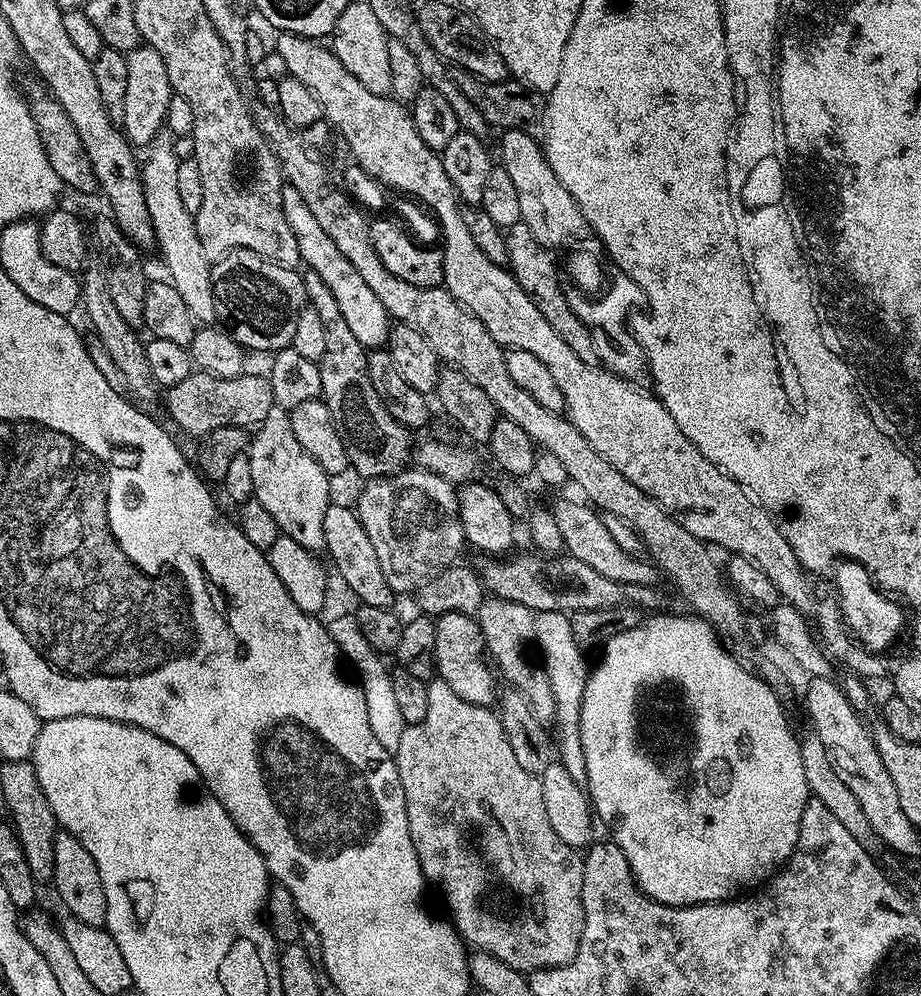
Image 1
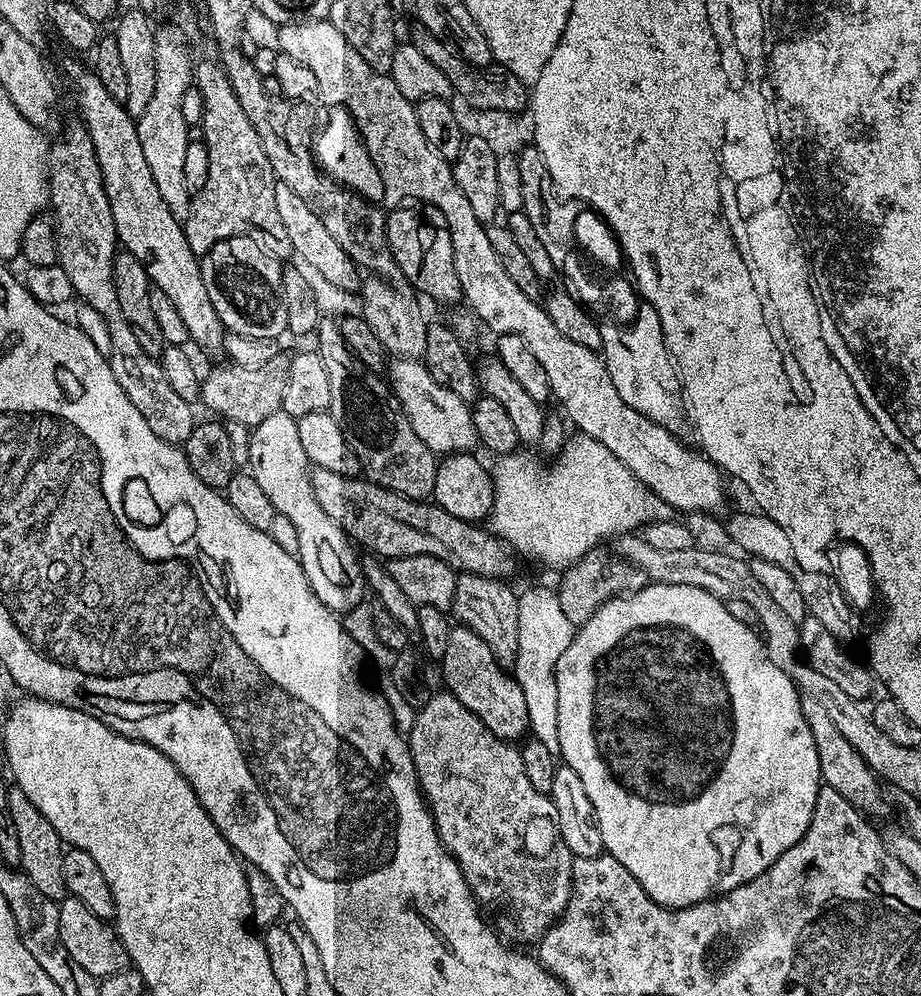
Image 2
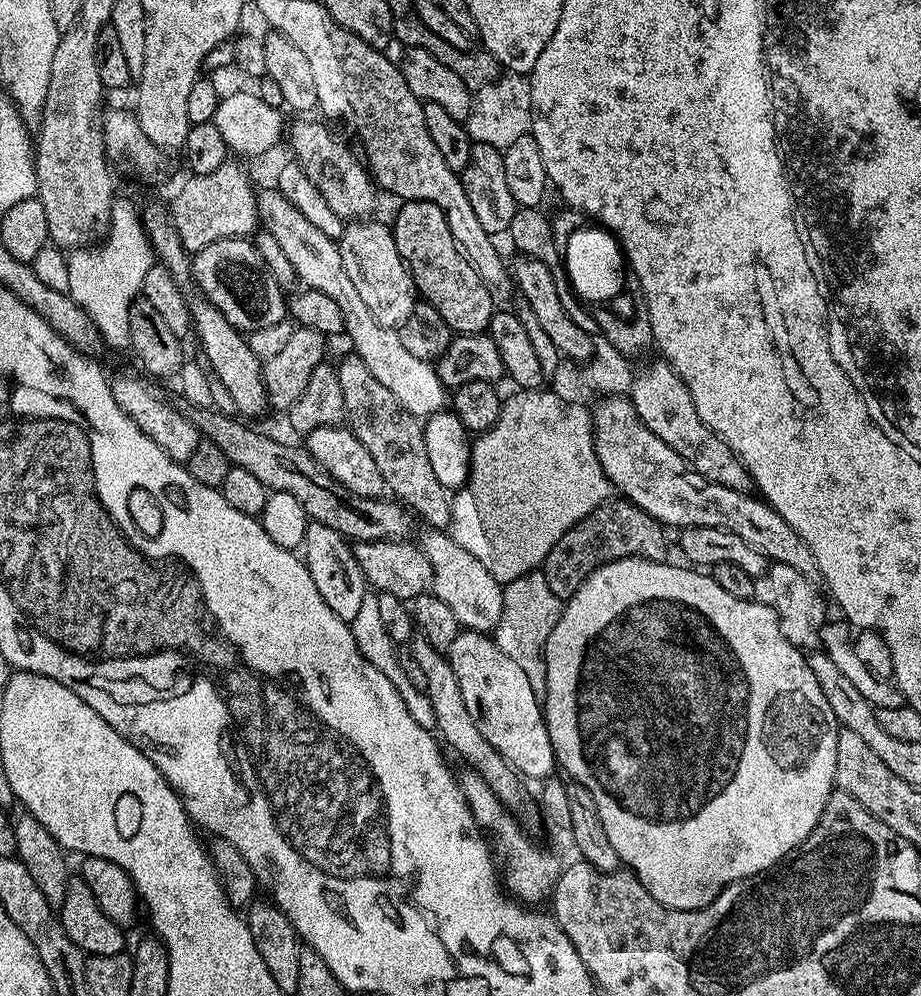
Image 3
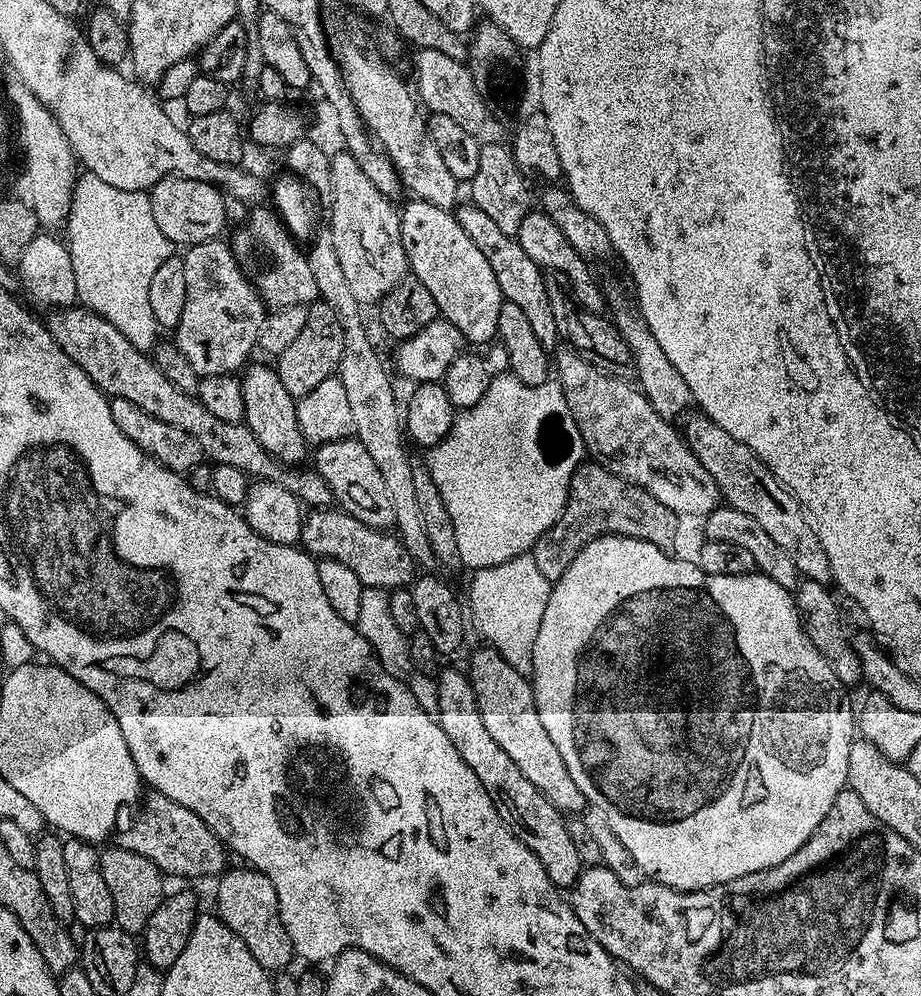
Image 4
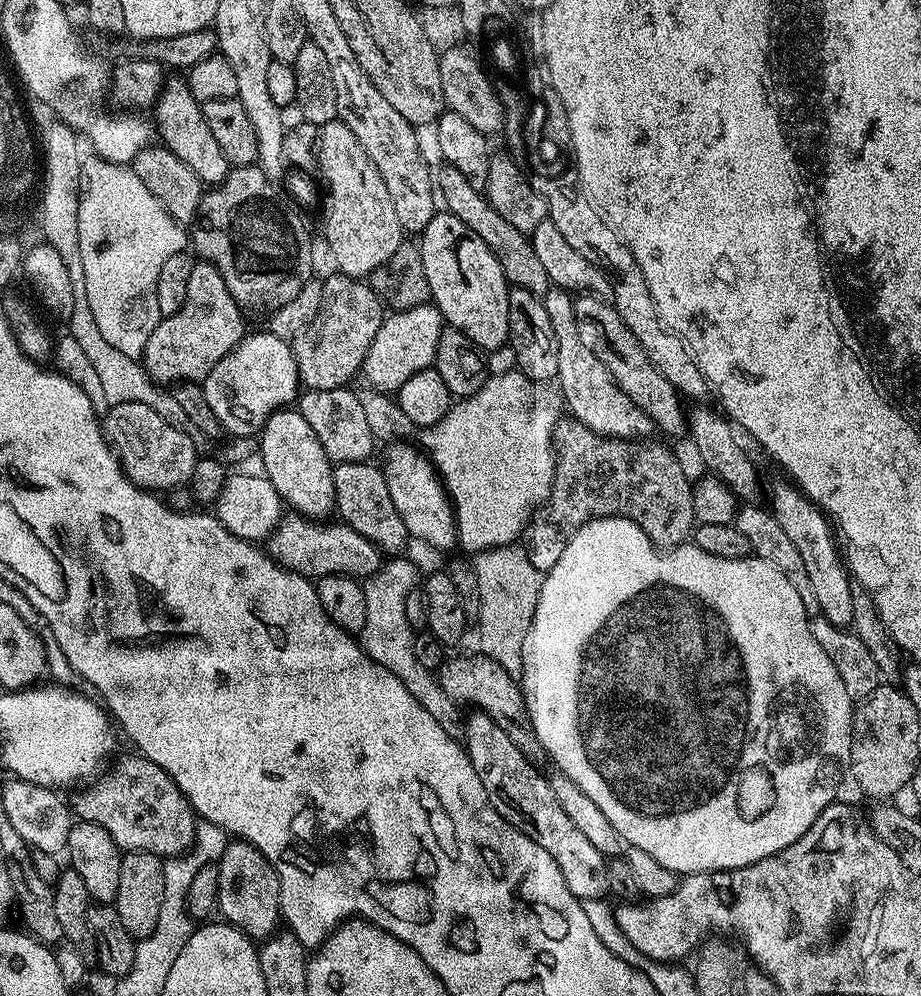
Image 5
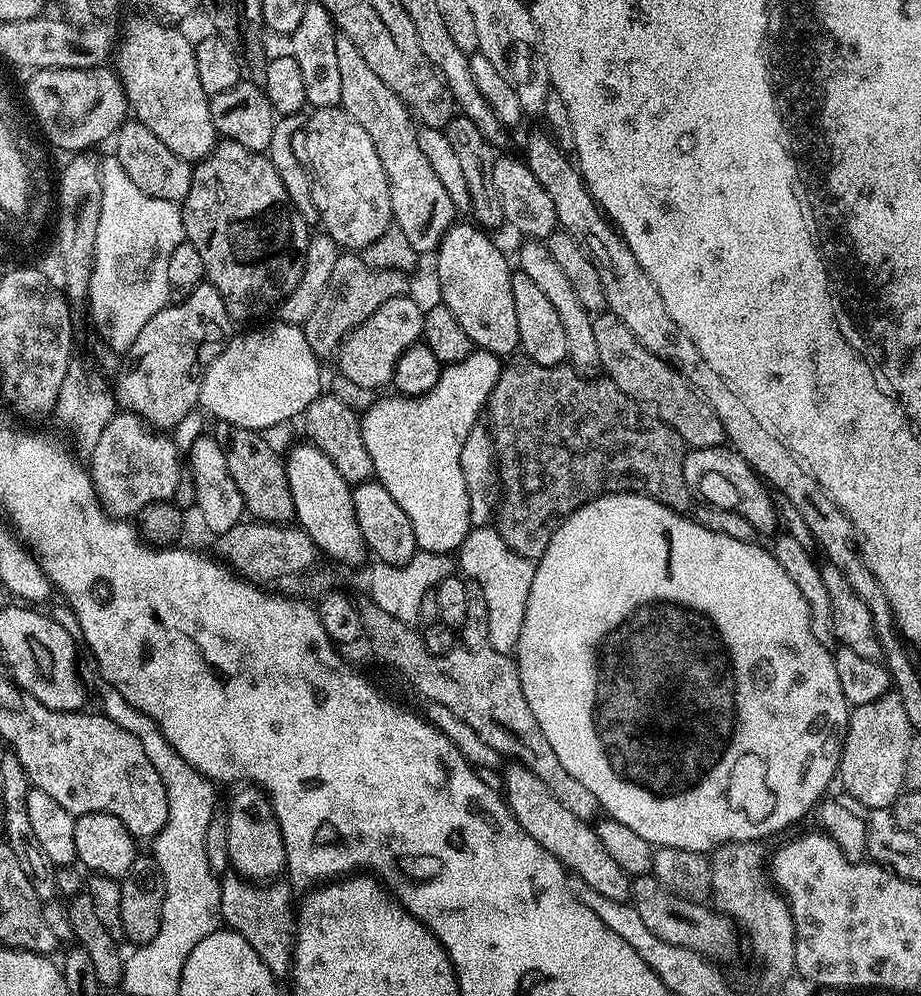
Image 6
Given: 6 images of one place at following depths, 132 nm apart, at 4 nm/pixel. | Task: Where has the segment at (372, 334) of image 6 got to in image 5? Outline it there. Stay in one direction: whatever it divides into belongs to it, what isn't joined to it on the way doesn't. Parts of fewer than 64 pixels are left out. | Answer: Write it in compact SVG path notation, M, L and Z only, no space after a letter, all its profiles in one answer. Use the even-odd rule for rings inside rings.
M431 302L419 304L405 312L393 311L385 315L378 334L374 334L374 342L370 342L370 350L366 350L362 369L362 376L368 379L365 381L377 392L394 394L402 386L402 382L410 378L410 374L435 365L438 338L444 327L444 315Z

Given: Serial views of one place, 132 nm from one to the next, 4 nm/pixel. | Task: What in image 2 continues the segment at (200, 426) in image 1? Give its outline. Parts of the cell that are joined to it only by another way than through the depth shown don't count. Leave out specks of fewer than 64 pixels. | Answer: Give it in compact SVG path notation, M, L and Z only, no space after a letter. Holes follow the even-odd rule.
M277 358L258 370L229 363L228 368L216 368L200 381L199 403L204 403L212 412L221 412L224 420L242 422L249 430L258 422L266 422L270 414L282 409L282 390L286 390L288 360Z

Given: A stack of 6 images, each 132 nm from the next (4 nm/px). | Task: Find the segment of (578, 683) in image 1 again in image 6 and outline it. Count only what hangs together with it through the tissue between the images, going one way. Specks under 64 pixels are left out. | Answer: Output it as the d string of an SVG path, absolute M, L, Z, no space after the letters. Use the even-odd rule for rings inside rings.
M495 526L469 528L466 538L460 543L459 556L461 568L459 571L468 580L478 582L478 586L482 586L482 594L486 594L486 618L490 618L487 647L503 656L512 656L518 646L518 638L522 634L522 618L526 614L526 598L530 598L530 582L534 582L535 563L514 554L514 550L510 550L510 546L502 542L502 534Z

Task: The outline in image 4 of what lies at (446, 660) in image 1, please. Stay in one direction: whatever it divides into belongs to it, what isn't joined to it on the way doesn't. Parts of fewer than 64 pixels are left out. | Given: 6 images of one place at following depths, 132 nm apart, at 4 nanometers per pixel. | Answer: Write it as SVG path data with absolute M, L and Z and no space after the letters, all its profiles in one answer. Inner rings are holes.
M480 646L473 654L468 668L482 722L486 726L486 731L494 738L494 742L498 742L498 746L506 750L514 766L518 766L518 770L522 770L522 774L530 778L534 786L538 786L541 794L561 814L583 813L589 807L588 800L582 794L582 790L574 786L574 778L570 778L566 770L566 761L562 759L558 746L554 746L550 734L546 734L542 718L538 718L536 699L529 677L518 674L518 670L514 670L514 666L510 666L510 662L502 658L502 654L487 646Z

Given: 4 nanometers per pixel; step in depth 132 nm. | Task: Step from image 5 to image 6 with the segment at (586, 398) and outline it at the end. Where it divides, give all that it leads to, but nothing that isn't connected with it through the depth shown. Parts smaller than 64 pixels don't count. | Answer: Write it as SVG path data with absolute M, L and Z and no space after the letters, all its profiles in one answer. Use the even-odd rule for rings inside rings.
M531 238L525 239L523 243L524 245L520 248L519 271L525 272L554 305L554 310L557 311L558 318L562 321L562 330L566 333L566 350L571 367L577 370L588 370L584 368L592 367L595 369L600 359L598 358L598 346L594 343L593 313L588 312L586 306L582 306L582 301L574 294L574 289L571 288L565 272L559 268L558 262L554 262L554 258L550 258L547 243Z

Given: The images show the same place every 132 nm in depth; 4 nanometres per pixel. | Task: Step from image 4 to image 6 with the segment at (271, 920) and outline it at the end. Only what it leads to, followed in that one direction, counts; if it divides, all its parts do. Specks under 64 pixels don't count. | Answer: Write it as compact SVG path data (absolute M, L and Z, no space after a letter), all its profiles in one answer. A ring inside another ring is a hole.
M244 786L226 809L230 838L230 868L251 882L268 882L279 877L286 868L286 850L280 827L267 795L255 786Z

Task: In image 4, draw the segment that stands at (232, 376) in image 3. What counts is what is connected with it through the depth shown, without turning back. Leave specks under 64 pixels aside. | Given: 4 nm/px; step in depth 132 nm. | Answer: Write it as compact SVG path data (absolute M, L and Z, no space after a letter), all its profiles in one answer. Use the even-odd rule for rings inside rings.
M249 363L242 372L242 394L244 395L243 423L258 438L258 442L276 460L293 466L299 465L300 460L307 452L310 445L304 439L302 430L298 426L298 414L296 413L297 397L282 386L282 378L276 372L275 367L264 364Z

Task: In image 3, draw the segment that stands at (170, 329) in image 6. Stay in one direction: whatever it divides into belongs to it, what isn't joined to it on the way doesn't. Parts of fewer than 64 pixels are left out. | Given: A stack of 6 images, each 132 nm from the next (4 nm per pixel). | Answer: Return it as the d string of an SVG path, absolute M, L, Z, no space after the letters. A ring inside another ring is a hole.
M233 238L210 242L202 251L192 256L191 279L196 280L199 291L205 300L209 300L226 318L247 334L262 326L282 322L286 318L286 296L270 274L262 254L258 254L255 243L248 238Z

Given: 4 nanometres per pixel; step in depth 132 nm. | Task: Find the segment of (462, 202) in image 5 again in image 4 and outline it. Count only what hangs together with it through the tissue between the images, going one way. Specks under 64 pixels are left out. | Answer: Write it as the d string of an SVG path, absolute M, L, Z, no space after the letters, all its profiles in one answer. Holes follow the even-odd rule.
M471 202L465 204L464 206L463 204L456 206L454 210L455 218L466 231L466 234L470 236L474 246L477 246L478 250L485 255L486 262L489 263L494 272L494 278L498 281L499 292L502 293L505 300L521 307L543 348L549 352L555 351L560 344L559 332L557 322L554 319L553 307L546 292L543 269L530 258L526 250L522 249L515 237L504 234L495 225L495 221L492 221L491 217L483 213L475 204Z

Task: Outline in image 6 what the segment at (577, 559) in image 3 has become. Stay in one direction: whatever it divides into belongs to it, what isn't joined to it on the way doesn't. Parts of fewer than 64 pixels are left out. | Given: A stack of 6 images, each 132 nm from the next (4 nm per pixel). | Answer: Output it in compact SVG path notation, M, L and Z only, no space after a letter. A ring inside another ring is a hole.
M512 358L501 367L498 382L494 382L494 390L490 394L486 405L486 427L492 435L492 448L496 451L496 474L498 477L498 488L502 495L498 500L498 507L494 513L494 526L502 534L502 542L514 550L522 558L537 561L542 558L546 546L550 546L550 538L558 530L560 523L564 521L574 510L581 508L586 502L603 496L605 492L641 492L643 496L654 498L672 508L676 512L687 513L688 503L694 500L692 491L684 481L684 454L686 445L684 439L674 431L666 422L659 420L649 409L639 405L630 399L625 392L618 390L618 386L607 378L600 380L587 380L587 375L581 374L577 369L567 363L558 366L542 366L538 362L527 358Z

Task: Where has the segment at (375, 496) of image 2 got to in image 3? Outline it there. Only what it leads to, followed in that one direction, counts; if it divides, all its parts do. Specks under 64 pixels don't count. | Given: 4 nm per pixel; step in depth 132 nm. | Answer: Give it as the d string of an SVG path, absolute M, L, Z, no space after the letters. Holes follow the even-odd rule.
M212 408L191 409L190 419L200 431L201 437L221 447L229 465L250 470L250 474L254 474L254 478L258 478L258 482L262 482L262 486L266 486L269 492L294 494L294 498L302 502L302 510L306 510L309 521L330 526L337 537L349 536L349 541L352 542L402 540L409 535L407 532L412 528L414 516L405 505L392 498L354 494L346 490L342 482L335 480L303 446L296 445L295 448L272 436L263 436L262 433L247 428L243 419L216 411Z

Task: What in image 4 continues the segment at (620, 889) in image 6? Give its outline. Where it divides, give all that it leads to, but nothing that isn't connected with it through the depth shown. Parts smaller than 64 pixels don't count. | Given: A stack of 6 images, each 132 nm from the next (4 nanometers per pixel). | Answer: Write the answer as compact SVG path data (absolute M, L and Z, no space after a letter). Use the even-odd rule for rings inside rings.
M443 668L439 669L435 677L438 690L438 710L435 718L442 730L446 730L446 738L454 742L454 750L462 754L462 762L466 762L466 766L470 766L470 770L478 774L478 782L486 786L486 794L490 794L492 805L498 810L502 822L506 822L508 829L526 847L534 850L546 874L550 874L552 885L561 890L575 888L582 865L574 841L570 839L565 817L541 794L538 786L534 786L534 782L530 782L530 778L526 778L522 770L514 766L506 750L502 750L502 746L498 746L498 742L494 742L494 738L486 731L471 679L456 668Z

